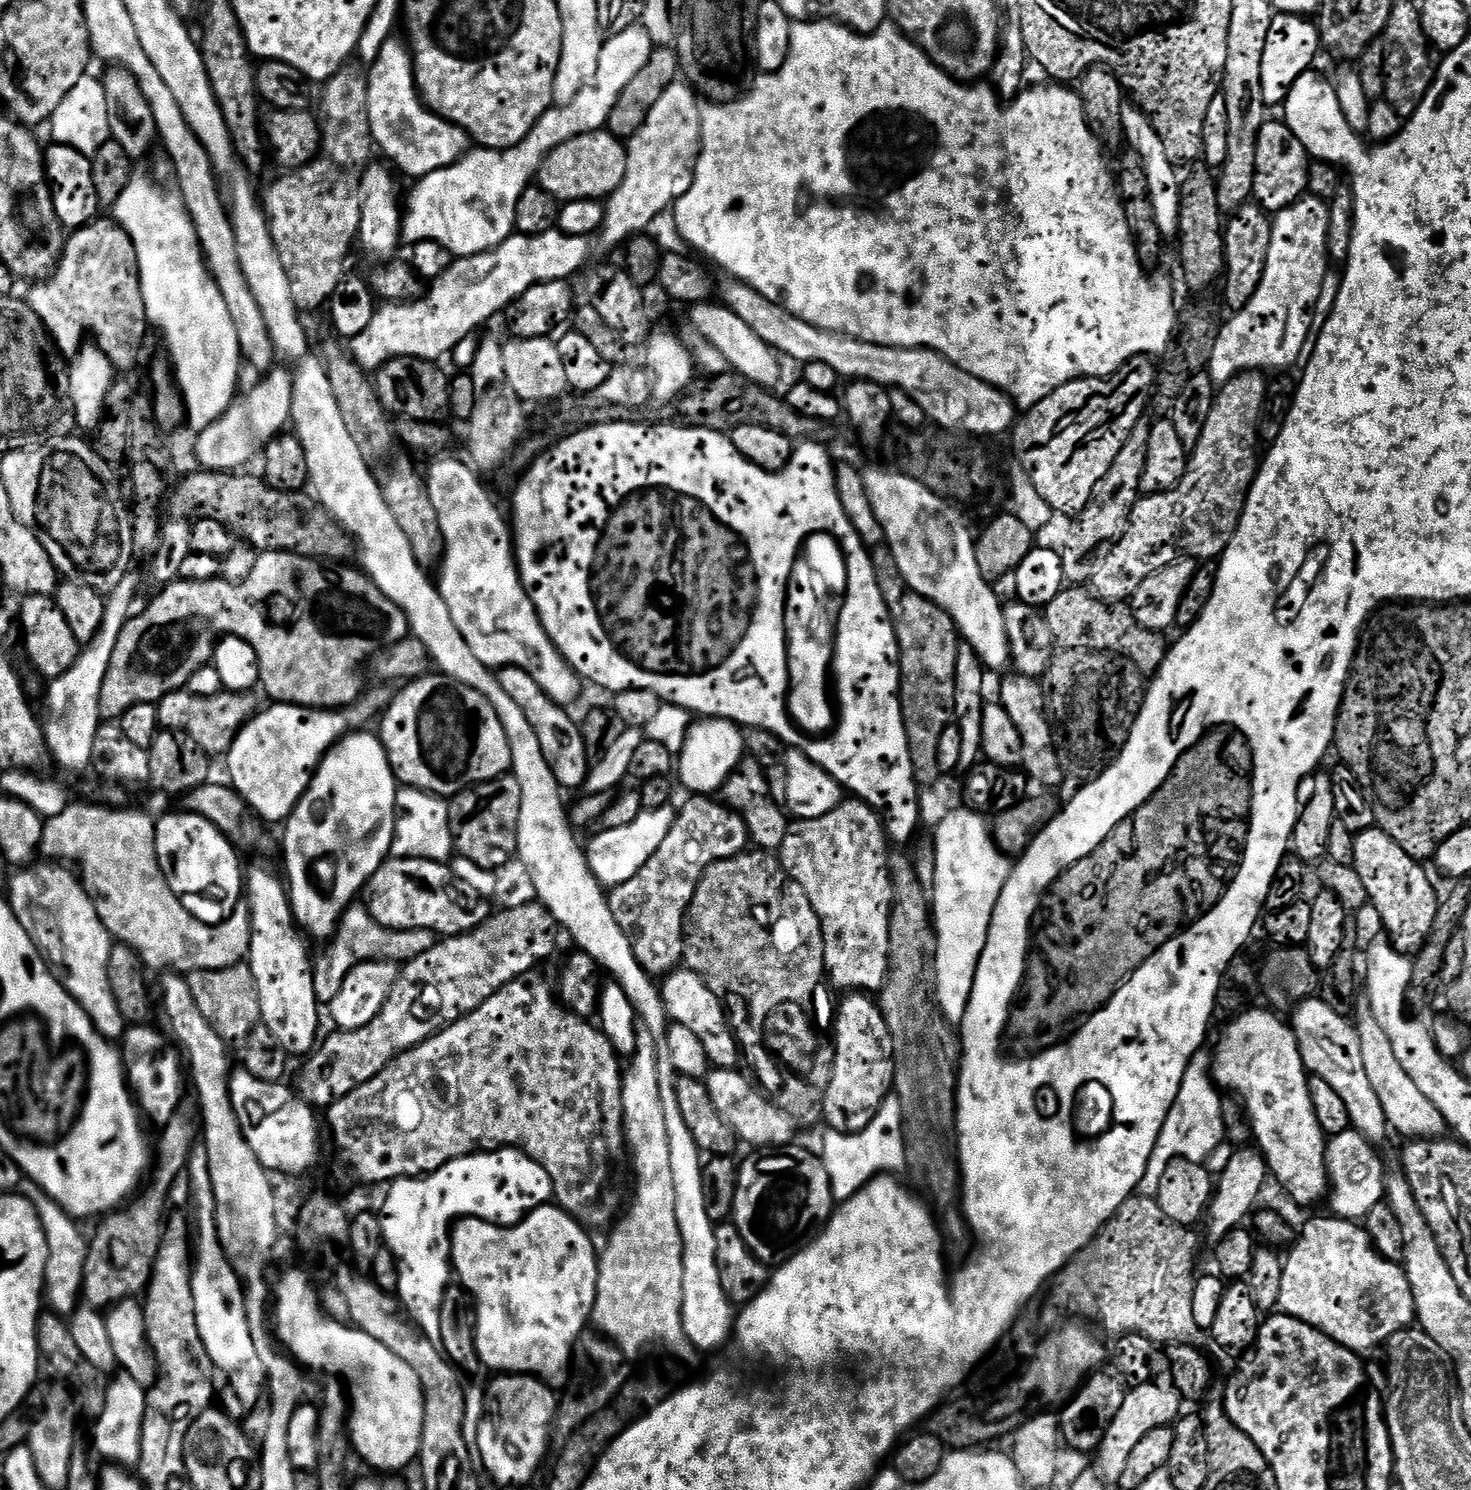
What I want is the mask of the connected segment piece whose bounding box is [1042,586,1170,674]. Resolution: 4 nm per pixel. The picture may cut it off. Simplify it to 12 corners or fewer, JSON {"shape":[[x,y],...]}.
{"shape":[[1066,586],[1042,609],[1061,649],[1117,652],[1156,673],[1169,641],[1127,603]]}

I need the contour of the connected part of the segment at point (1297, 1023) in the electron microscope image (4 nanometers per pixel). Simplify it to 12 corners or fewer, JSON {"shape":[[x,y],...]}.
{"shape":[[1320,998],[1291,1013],[1304,1067],[1342,1094],[1355,1131],[1390,1136],[1348,1016]]}

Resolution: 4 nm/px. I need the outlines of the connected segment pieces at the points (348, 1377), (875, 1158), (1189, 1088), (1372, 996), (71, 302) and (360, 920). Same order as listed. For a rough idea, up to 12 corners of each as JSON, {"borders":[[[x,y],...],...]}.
{"borders":[[[275,1317],[305,1369],[342,1378],[350,1444],[396,1474],[420,1454],[424,1395],[414,1370],[344,1324],[307,1356],[311,1330]],[[900,1100],[861,1132],[825,1131],[832,1199],[905,1171]],[[1194,1053],[1139,1195],[1171,1160],[1204,1164],[1225,1143],[1211,1055]],[[1387,939],[1368,948],[1378,1026],[1414,1086],[1450,1063],[1429,1025],[1404,1013],[1412,960]],[[115,219],[64,241],[26,303],[59,355],[88,332],[128,374],[150,333],[138,254]],[[367,908],[345,910],[312,977],[316,999],[342,990],[365,962],[407,962],[434,947],[435,932],[394,930]]]}

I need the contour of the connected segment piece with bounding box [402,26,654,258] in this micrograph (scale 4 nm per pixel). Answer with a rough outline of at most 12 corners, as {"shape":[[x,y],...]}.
{"shape":[[643,26],[607,37],[598,74],[512,148],[419,177],[403,243],[456,258],[513,235],[558,146],[607,125],[650,62]]}

